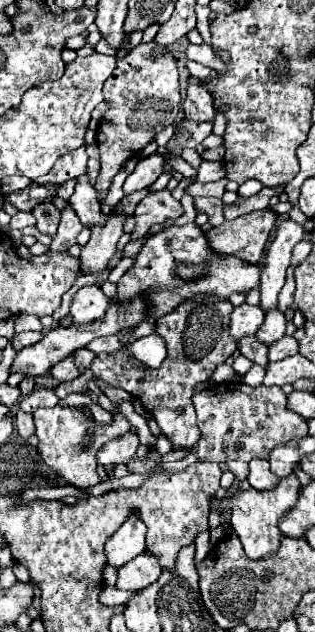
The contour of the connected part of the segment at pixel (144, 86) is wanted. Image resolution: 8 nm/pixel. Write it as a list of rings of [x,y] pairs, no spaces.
[[[141,43],[125,59],[117,61],[115,71],[103,85],[103,99],[109,105],[97,129],[97,145],[101,151],[101,173],[95,181],[95,189],[105,193],[111,187],[113,177],[123,163],[139,153],[147,143],[155,139],[159,131],[171,125],[179,111],[179,71],[173,53],[167,47]]]

